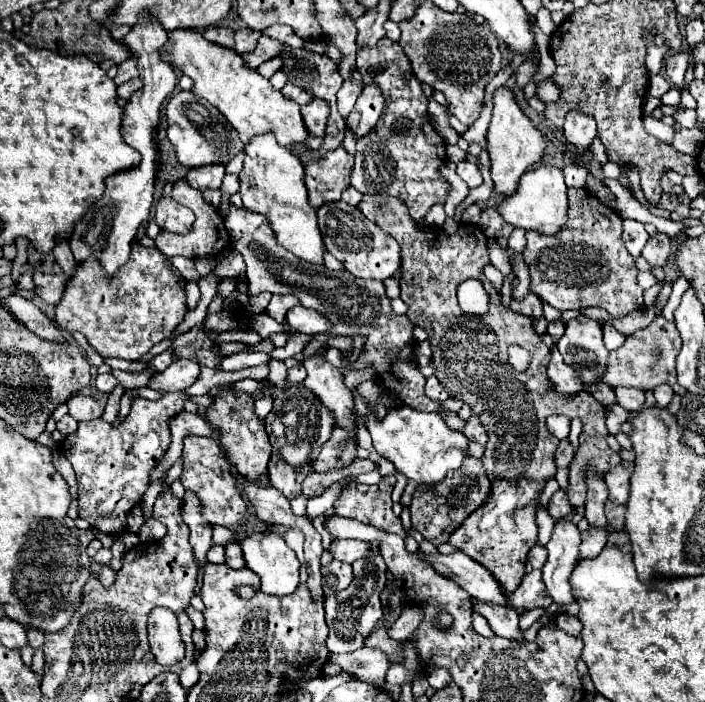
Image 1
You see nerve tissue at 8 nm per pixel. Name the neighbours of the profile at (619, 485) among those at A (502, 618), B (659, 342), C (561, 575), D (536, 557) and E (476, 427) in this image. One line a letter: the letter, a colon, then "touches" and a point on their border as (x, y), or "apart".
A: apart
B: apart
C: apart
D: apart
E: apart

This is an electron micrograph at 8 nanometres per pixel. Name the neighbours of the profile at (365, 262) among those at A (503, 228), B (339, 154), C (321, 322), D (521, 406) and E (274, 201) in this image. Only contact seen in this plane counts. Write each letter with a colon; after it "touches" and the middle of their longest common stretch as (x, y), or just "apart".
A: apart
B: touches (328, 202)
C: apart
D: touches (395, 240)
E: touches (320, 231)

